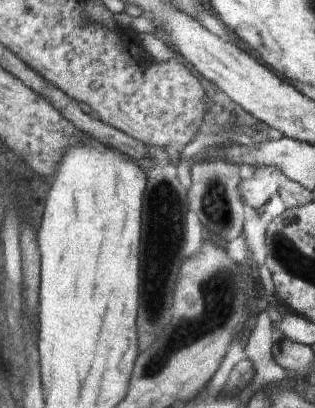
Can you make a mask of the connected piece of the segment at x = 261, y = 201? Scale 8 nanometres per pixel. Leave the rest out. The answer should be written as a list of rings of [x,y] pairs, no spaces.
[[[262,165],[257,167],[252,178],[242,179],[239,189],[246,207],[264,206],[281,186],[282,173],[276,165]]]

